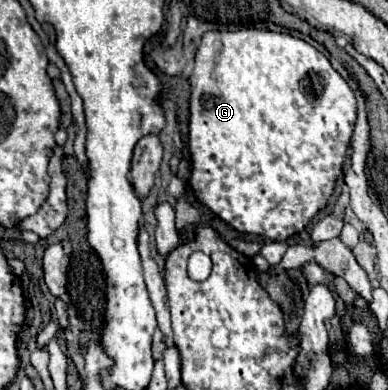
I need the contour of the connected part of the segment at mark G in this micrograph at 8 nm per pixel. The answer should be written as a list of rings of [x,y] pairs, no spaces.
[[[254,26],[237,30],[212,30],[205,32],[201,44],[195,52],[195,68],[191,76],[191,118],[189,118],[189,150],[191,150],[191,178],[187,180],[189,192],[203,202],[209,210],[213,210],[221,220],[233,226],[237,232],[255,234],[263,238],[271,238],[275,242],[283,242],[293,234],[305,230],[311,218],[327,204],[333,194],[335,180],[341,174],[343,160],[349,148],[349,140],[353,134],[355,118],[357,118],[357,102],[347,86],[347,82],[333,70],[331,62],[311,44],[293,38],[289,34],[271,32],[268,29],[257,29]]]

